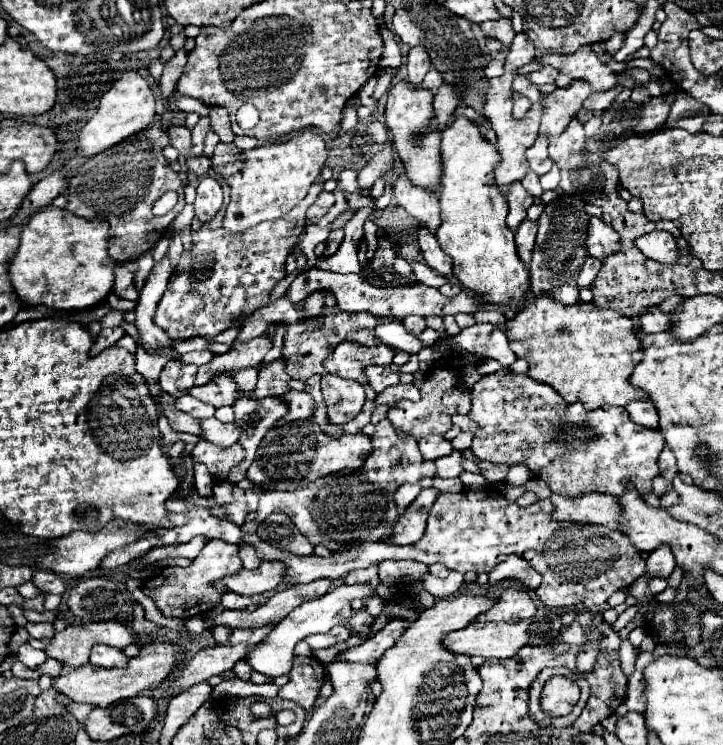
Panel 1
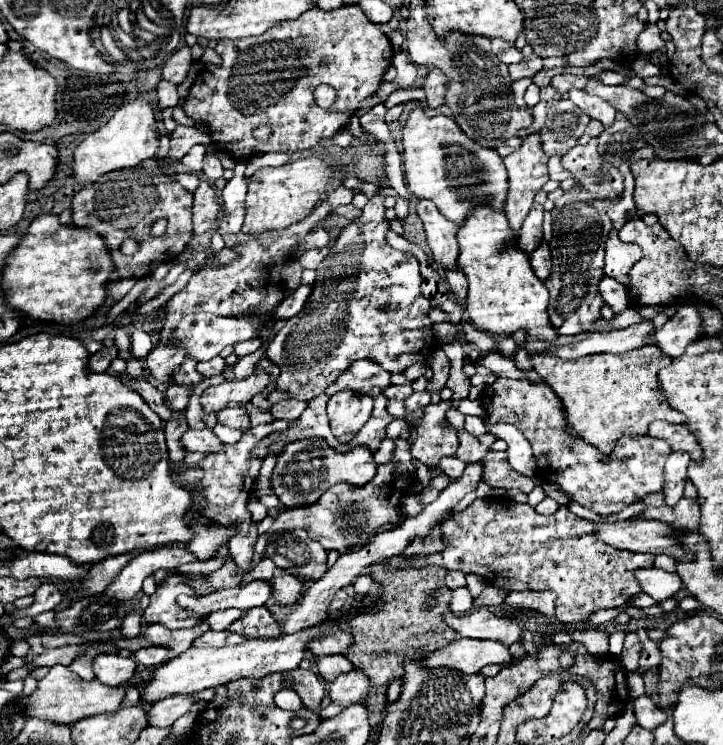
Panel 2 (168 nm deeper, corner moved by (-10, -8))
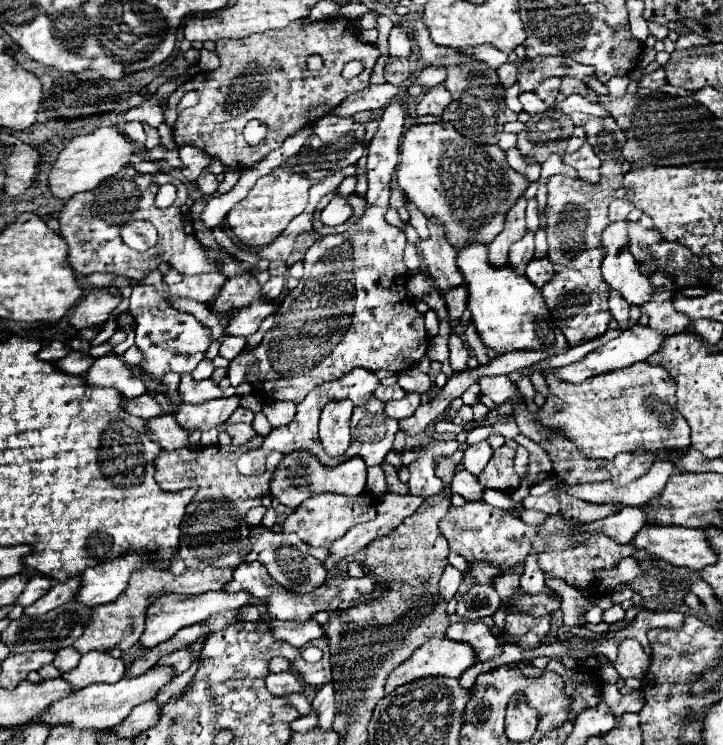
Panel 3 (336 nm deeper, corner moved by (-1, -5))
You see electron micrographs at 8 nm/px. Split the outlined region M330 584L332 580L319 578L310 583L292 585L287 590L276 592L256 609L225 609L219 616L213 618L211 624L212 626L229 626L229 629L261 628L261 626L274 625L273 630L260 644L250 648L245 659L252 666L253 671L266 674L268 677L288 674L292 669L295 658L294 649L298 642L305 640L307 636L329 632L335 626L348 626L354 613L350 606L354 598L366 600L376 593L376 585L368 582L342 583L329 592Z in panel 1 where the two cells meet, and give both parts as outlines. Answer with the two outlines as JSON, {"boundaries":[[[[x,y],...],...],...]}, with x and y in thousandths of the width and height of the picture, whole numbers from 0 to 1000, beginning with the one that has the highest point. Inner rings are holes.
{"boundaries":[[[[441,776],[429,783],[404,785],[397,792],[382,795],[354,817],[311,817],[303,827],[295,830],[292,838],[317,840],[317,844],[361,843],[361,840],[385,838],[419,808],[436,805],[452,797],[456,784],[459,779]]],[[[473,783],[465,787],[458,795],[436,803],[436,805],[422,807],[411,813],[398,828],[393,828],[387,836],[380,838],[378,846],[371,854],[346,870],[340,887],[349,894],[350,901],[368,905],[371,909],[383,909],[398,905],[404,898],[408,883],[407,871],[409,864],[422,859],[425,854],[440,850],[455,848],[458,843],[469,839],[483,839],[484,830],[488,826],[485,808],[491,804],[506,805],[520,796],[520,785],[516,783]]]]}

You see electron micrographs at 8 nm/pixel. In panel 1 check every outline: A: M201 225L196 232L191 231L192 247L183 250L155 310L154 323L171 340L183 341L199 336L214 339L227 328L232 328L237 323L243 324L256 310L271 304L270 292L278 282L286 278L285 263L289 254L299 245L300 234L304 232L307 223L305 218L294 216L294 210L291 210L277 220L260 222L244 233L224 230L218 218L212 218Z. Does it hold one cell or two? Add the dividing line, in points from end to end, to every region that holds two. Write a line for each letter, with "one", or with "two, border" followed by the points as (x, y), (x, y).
A: one

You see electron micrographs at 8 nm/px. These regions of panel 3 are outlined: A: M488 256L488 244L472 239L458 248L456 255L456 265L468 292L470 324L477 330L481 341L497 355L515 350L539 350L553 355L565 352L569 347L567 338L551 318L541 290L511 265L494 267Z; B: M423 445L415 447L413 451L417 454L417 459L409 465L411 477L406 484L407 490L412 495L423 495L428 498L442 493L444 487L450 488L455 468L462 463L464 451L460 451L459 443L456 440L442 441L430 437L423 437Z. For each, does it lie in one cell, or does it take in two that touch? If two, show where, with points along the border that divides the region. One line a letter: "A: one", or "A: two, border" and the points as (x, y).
A: one
B: two, border (457, 447), (453, 452), (439, 457), (435, 462), (435, 473), (445, 486)

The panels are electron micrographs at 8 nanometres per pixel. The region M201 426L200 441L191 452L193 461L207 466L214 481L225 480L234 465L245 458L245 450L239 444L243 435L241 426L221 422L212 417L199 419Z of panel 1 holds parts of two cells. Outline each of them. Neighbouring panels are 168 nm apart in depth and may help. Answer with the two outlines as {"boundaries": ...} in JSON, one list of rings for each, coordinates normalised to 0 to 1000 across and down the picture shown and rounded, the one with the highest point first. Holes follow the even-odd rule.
{"boundaries":[[[[293,560],[275,562],[275,569],[279,579],[278,588],[284,588],[288,593],[308,601],[331,595],[331,589],[336,584],[333,572],[328,572],[325,566],[313,569]]],[[[277,587],[277,592],[270,597],[263,612],[267,619],[279,620],[286,626],[296,646],[311,644],[320,628],[339,615],[339,604],[331,595],[308,601]]]]}

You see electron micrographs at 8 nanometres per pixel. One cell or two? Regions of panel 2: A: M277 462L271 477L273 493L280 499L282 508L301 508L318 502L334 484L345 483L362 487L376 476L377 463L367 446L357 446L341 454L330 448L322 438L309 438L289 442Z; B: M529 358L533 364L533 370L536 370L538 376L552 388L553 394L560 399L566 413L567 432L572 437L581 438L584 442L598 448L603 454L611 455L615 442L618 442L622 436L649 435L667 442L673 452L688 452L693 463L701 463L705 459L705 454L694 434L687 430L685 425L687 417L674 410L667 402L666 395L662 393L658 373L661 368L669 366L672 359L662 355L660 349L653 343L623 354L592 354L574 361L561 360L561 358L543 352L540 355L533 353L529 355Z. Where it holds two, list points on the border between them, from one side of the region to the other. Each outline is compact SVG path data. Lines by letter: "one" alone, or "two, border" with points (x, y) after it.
A: one
B: two, border (684, 425), (655, 419), (648, 426), (648, 434)

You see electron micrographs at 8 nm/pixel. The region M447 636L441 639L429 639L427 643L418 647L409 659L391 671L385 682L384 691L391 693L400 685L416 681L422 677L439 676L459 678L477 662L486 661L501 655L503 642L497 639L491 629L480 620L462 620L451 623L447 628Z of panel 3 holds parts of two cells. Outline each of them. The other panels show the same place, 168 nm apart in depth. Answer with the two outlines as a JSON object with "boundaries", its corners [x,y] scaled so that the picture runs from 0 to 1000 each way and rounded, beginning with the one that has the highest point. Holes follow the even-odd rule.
{"boundaries":[[[[639,832],[624,836],[617,855],[627,860],[649,863],[663,881],[661,889],[693,879],[696,862],[664,832]]],[[[617,854],[610,858],[593,858],[591,863],[578,868],[578,871],[571,875],[571,879],[567,879],[566,885],[541,901],[541,905],[537,906],[533,915],[531,928],[541,930],[541,928],[553,922],[553,919],[560,919],[560,917],[575,914],[584,909],[607,907],[635,910],[642,901],[661,889],[661,883],[663,881],[658,872],[656,872],[649,863],[627,860]]]]}

